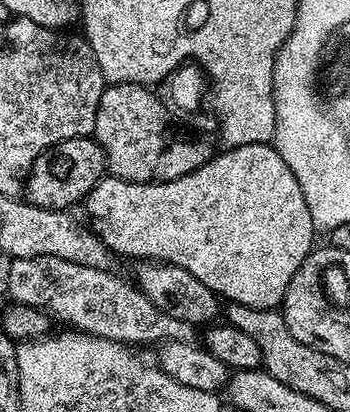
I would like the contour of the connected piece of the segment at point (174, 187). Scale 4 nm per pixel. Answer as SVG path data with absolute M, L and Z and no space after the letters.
M273 144L241 145L222 152L196 171L171 181L136 183L103 176L84 202L90 216L89 228L115 255L123 253L133 259L184 267L184 271L196 275L204 287L227 302L253 309L278 309L288 291L288 283L292 283L292 275L296 275L300 263L304 263L316 245L316 230L308 203L304 203L304 191L300 191L292 167L280 159Z

